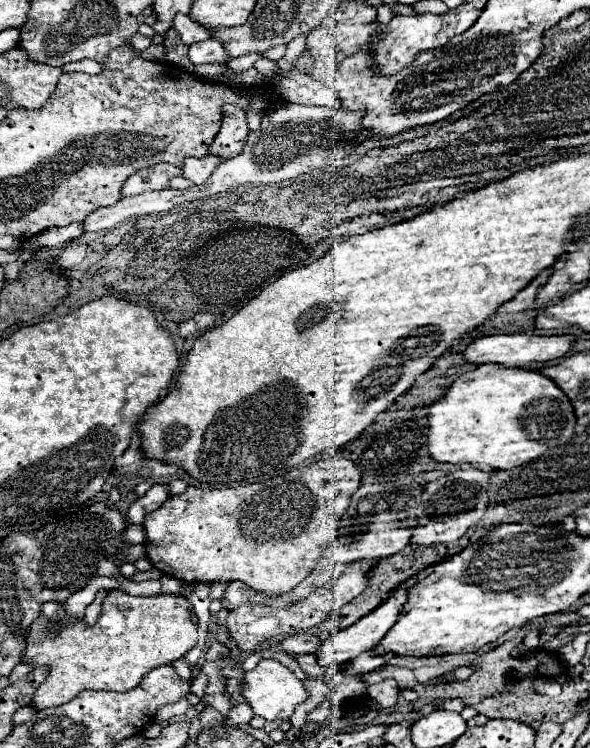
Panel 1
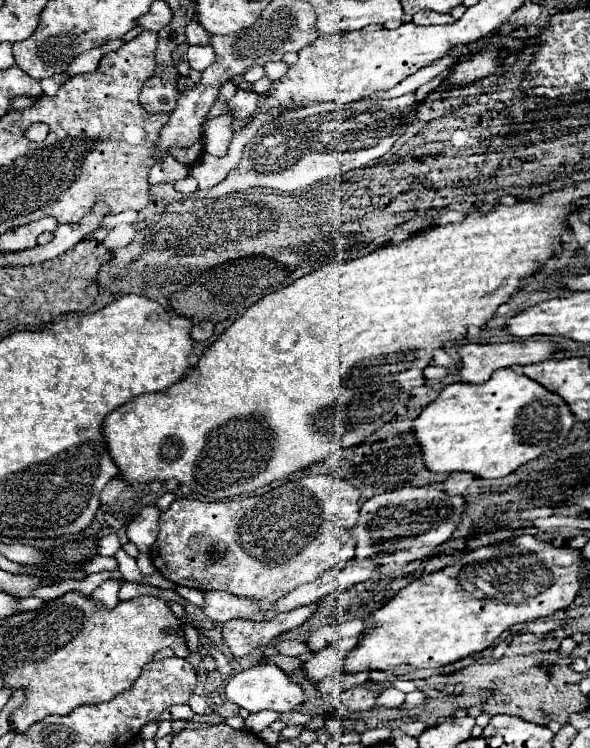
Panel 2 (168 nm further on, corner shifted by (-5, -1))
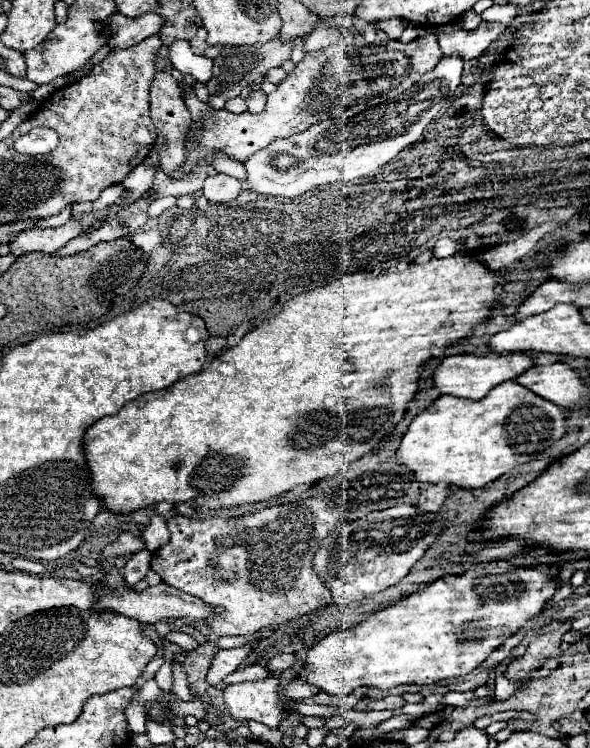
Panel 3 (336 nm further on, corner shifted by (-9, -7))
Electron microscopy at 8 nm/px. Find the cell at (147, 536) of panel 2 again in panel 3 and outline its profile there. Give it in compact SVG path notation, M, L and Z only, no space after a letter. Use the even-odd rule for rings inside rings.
M122 533L112 545L108 545L102 555L106 557L120 557L120 555L134 555L138 551L146 549L146 543L142 537L134 535L134 533Z

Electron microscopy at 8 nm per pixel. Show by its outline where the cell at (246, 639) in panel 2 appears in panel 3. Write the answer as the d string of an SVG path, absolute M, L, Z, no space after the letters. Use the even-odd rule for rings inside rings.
M258 641L246 643L242 647L234 647L234 649L222 649L214 655L212 659L212 667L208 671L208 683L210 685L218 685L226 675L234 673L238 669L238 665L254 651Z

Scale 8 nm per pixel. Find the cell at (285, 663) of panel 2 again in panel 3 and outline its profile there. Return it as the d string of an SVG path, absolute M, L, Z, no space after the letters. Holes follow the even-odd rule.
M248 665L244 669L238 669L238 671L230 673L224 679L224 683L230 685L230 683L240 683L240 681L262 681L262 679L266 679L270 675L272 675L272 671L266 669L266 667L262 667L262 665Z

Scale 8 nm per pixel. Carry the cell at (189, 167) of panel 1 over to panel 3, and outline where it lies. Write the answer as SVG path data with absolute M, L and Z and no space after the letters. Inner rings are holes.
M216 173L216 175L206 177L204 189L202 189L204 197L214 203L228 203L228 201L236 199L240 191L242 191L242 181L236 177L224 175L224 173Z

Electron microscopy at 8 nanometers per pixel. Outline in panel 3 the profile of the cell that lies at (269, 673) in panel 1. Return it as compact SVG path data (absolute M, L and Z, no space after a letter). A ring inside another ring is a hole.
M268 677L264 681L234 683L224 689L224 703L228 713L240 721L258 721L270 729L278 729L286 711L280 701L280 679Z

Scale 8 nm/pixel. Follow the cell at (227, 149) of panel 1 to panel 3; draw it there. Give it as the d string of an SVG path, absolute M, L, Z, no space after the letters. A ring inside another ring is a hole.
M260 89L252 91L252 93L250 93L250 97L246 99L248 111L250 111L250 113L260 113L260 111L264 109L264 101L266 101L266 95L264 95Z

